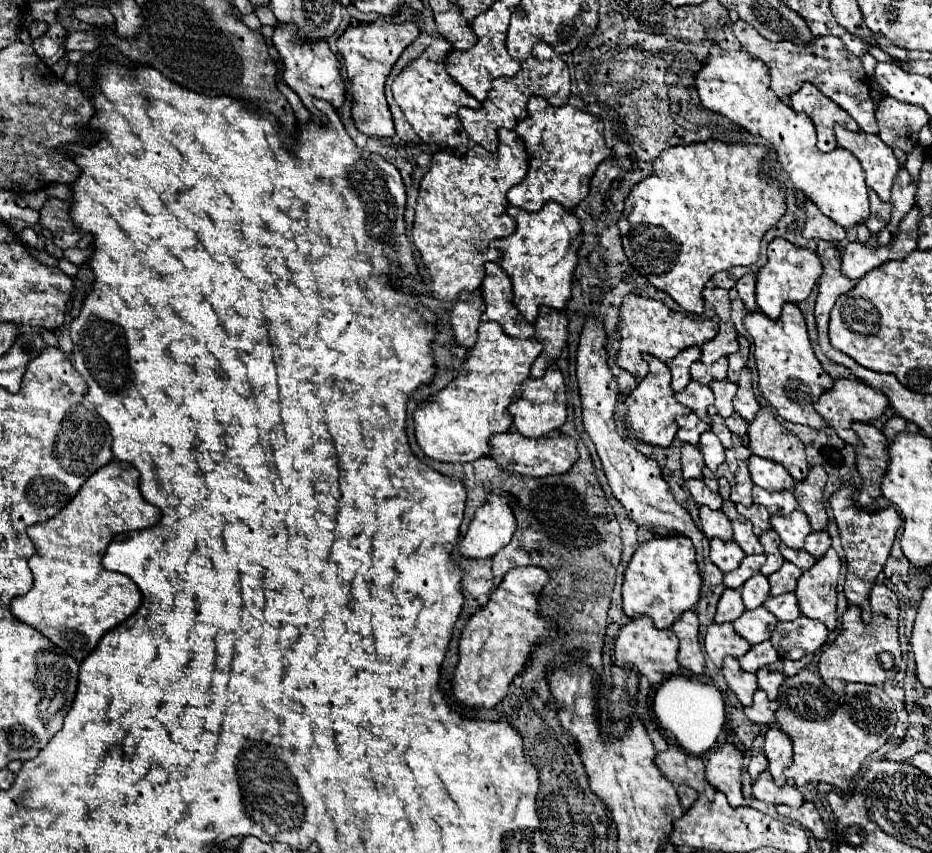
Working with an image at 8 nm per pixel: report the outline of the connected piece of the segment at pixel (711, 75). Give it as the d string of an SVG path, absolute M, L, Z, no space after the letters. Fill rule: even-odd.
M712 47L706 65L696 75L696 87L706 109L728 117L752 135L764 137L776 149L778 161L792 185L814 201L826 217L844 229L856 227L868 219L868 187L864 183L860 161L842 147L836 147L830 153L820 151L816 147L814 123L808 115L794 113L772 93L768 67L758 63L758 59L752 59L746 51L720 51L720 47Z

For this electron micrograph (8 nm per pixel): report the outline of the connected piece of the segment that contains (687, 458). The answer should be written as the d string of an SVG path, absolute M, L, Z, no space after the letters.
M682 445L682 475L684 479L696 479L702 477L704 469L704 455L696 445Z

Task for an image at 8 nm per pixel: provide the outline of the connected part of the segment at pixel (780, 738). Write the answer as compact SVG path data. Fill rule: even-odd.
M770 727L764 739L764 755L768 757L768 769L774 777L774 783L786 783L784 769L788 767L788 763L792 763L792 741L778 727Z

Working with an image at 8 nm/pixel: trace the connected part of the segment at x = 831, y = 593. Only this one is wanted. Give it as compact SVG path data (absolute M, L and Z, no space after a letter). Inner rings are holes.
M830 549L816 565L798 579L796 597L804 617L822 621L830 631L836 629L836 585L840 575L840 557Z

